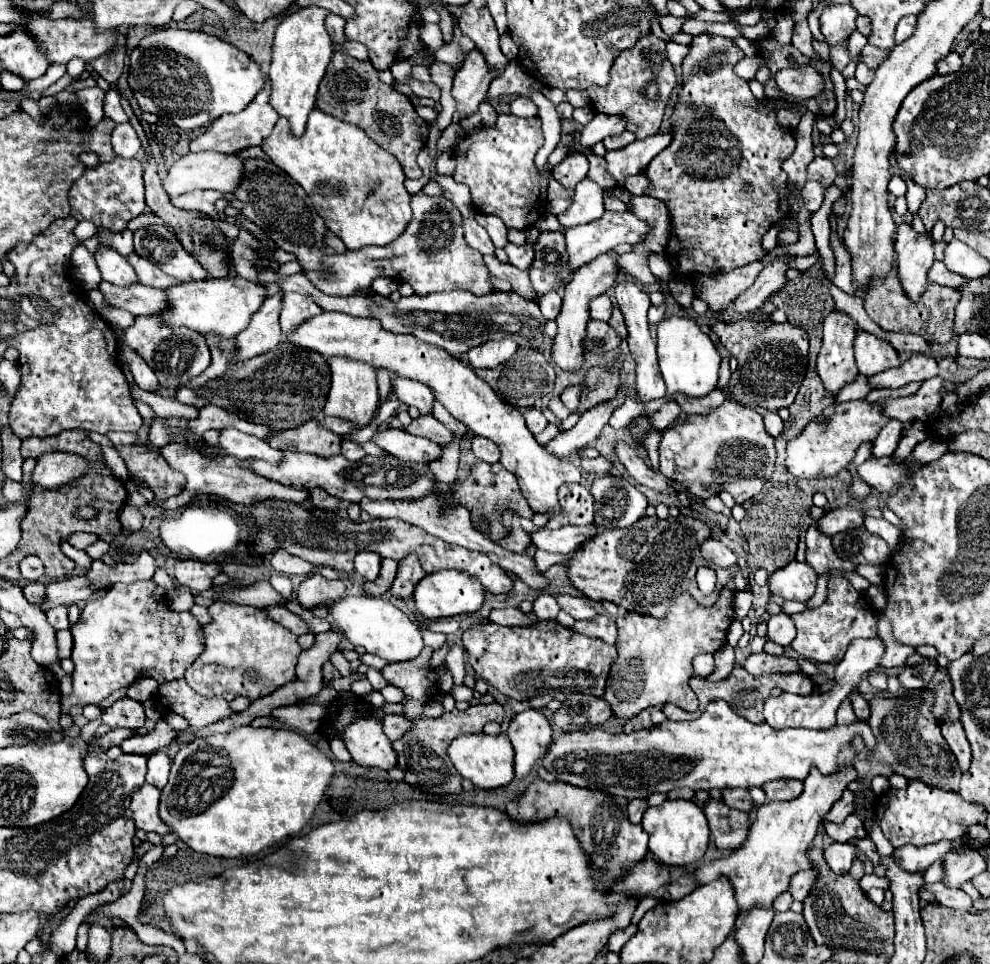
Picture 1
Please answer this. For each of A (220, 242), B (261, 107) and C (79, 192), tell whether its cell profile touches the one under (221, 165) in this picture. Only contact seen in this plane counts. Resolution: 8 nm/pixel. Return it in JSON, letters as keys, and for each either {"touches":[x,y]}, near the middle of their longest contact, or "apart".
{"A":{"touches":[164,188]},"B":{"touches":[213,150]},"C":"apart"}

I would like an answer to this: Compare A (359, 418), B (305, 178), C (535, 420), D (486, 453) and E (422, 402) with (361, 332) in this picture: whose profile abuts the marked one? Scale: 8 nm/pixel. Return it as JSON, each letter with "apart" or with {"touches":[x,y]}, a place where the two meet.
{"A":{"touches":[354,359]},"B":"apart","C":{"touches":[525,424]},"D":{"touches":[492,441]},"E":{"touches":[418,381]}}

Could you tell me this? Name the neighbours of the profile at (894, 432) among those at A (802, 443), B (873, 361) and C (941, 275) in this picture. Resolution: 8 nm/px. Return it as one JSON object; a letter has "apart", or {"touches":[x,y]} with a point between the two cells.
{"A":{"touches":[880,430]},"B":"apart","C":"apart"}

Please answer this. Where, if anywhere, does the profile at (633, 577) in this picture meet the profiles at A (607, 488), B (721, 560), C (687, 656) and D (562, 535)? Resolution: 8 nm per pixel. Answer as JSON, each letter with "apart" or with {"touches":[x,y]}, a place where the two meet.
{"A":{"touches":[622,527]},"B":{"touches":[702,554]},"C":{"touches":[674,599]},"D":{"touches":[586,541]}}

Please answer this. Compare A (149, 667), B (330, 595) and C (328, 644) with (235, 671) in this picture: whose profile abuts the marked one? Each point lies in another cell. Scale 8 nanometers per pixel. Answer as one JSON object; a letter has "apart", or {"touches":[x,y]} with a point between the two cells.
{"A":{"touches":[200,652]},"B":"apart","C":{"touches":[285,683]}}

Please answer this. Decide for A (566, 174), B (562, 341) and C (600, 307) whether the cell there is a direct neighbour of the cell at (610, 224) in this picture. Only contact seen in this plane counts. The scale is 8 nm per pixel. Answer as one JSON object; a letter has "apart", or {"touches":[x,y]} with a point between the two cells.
{"A":"apart","B":{"touches":[583,265]},"C":"apart"}

